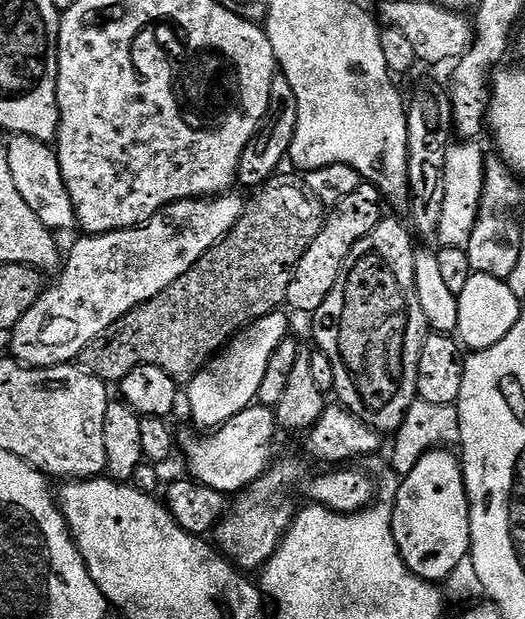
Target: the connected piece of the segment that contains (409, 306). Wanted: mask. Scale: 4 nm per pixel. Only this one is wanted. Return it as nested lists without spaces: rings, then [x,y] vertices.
[[[382,218],[379,226],[375,226],[375,230],[371,230],[371,234],[367,234],[367,238],[355,242],[355,246],[351,250],[347,262],[341,267],[341,273],[331,290],[331,294],[327,294],[327,302],[323,302],[323,306],[319,306],[319,310],[312,313],[311,316],[311,320],[313,320],[313,336],[317,339],[316,347],[323,354],[327,354],[327,358],[331,358],[331,367],[335,370],[333,392],[335,393],[335,397],[337,396],[336,403],[340,407],[345,408],[355,418],[359,418],[364,424],[371,426],[382,434],[395,433],[403,422],[408,408],[417,399],[419,354],[423,354],[423,342],[425,341],[425,337],[430,335],[431,332],[427,318],[423,314],[423,306],[419,306],[419,294],[415,290],[415,258],[417,257],[417,248],[415,247],[415,243],[413,244],[415,236],[408,227],[406,228],[397,220]]]

